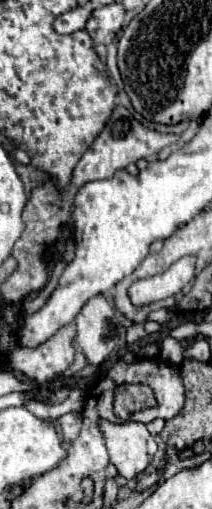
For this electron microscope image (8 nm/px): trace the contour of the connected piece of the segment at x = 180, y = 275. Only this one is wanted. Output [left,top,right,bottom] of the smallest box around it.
[128,256,196,306]

